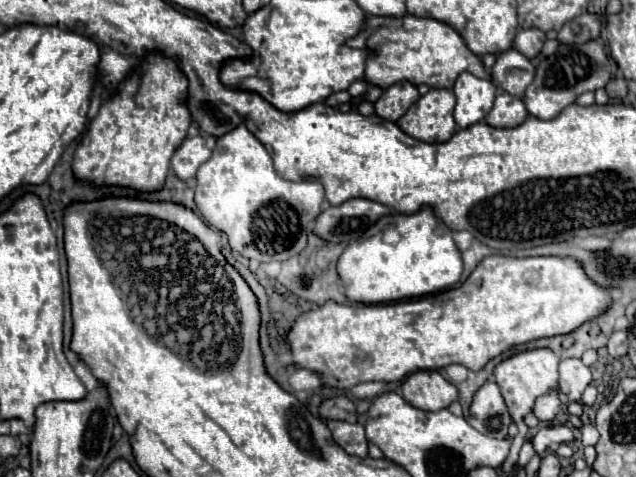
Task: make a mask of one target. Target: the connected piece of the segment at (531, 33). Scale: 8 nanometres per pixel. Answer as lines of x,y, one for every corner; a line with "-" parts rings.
520,29
514,39
514,49
520,51
524,57
534,59
542,51
544,39
546,35
540,29

